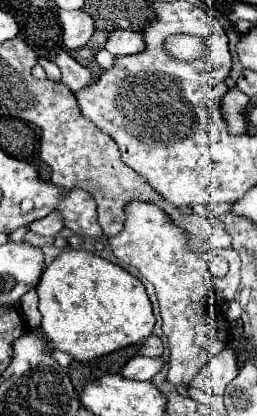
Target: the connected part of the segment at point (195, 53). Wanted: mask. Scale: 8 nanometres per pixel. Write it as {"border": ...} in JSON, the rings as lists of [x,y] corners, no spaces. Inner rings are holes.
{"border":[[[171,37],[171,41],[167,41],[167,51],[175,53],[175,57],[179,57],[181,61],[193,61],[195,57],[203,57],[203,45],[199,45],[199,37]]]}

